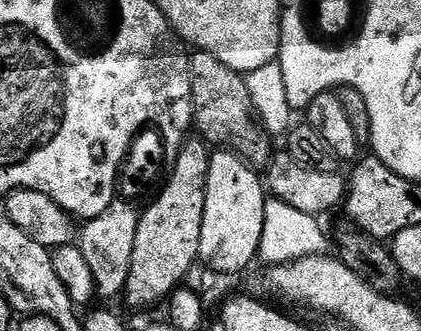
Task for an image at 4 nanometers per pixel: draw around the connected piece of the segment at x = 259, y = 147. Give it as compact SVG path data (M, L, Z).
M200 50L190 55L189 73L193 128L196 135L214 149L235 153L254 170L268 169L269 159L273 156L274 141L265 133L261 121L253 113L245 76L231 70L231 66L219 62L219 58Z

